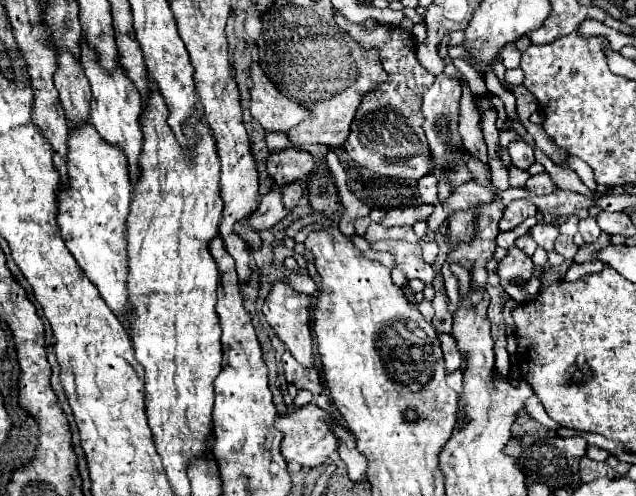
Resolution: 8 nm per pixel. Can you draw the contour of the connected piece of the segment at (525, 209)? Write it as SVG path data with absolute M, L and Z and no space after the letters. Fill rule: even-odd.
M527 199L511 201L509 207L505 209L501 221L499 221L499 229L501 229L501 231L515 229L515 227L521 225L527 217L533 217L533 215L537 215L537 207L535 207L535 203L531 203L531 201L527 201Z

